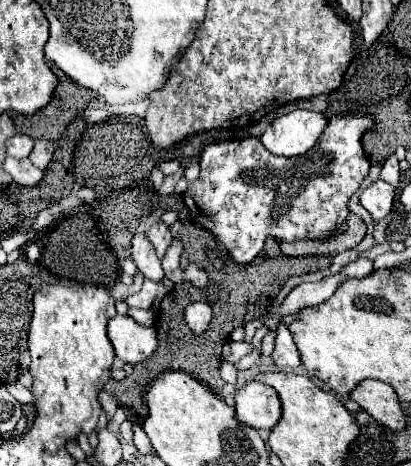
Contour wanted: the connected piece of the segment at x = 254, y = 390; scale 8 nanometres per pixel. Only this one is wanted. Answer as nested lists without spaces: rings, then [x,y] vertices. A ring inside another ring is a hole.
[[[248,382],[236,394],[236,418],[256,430],[274,428],[280,420],[280,398],[268,384]]]

